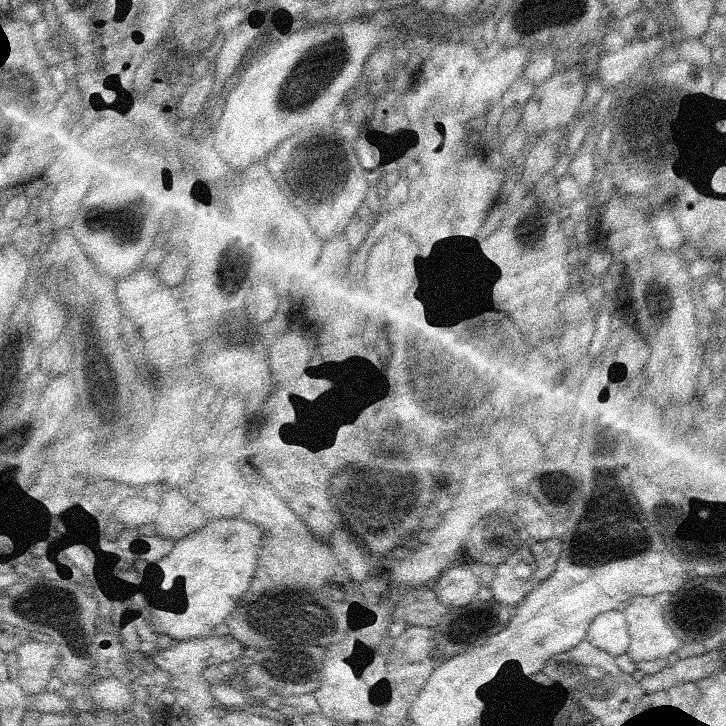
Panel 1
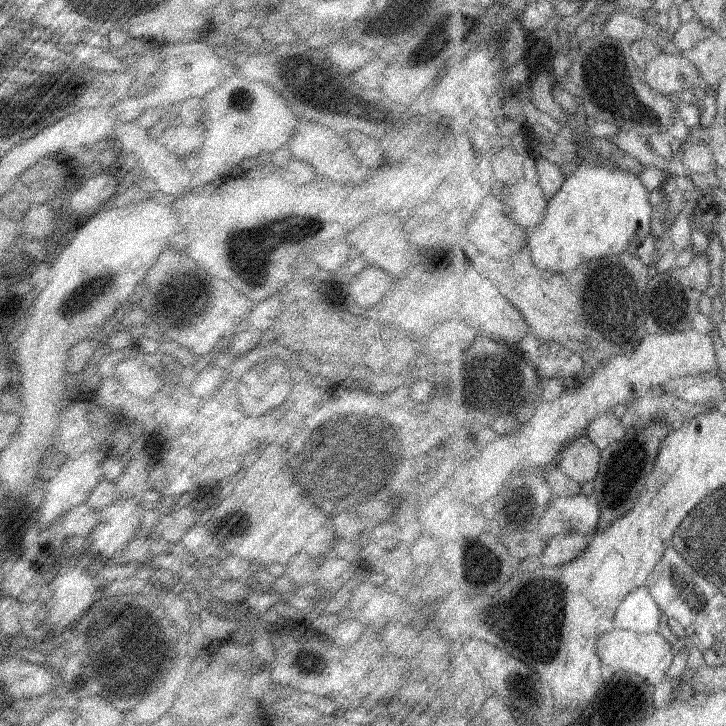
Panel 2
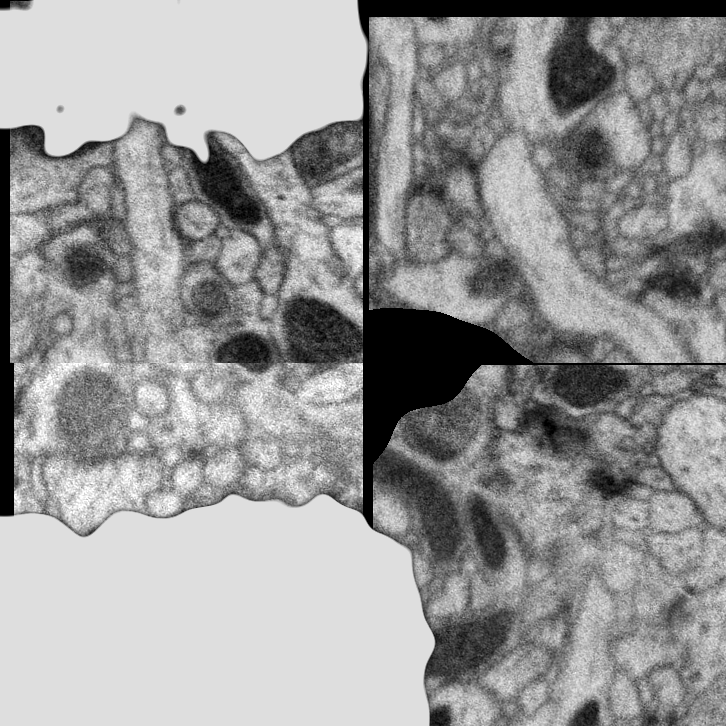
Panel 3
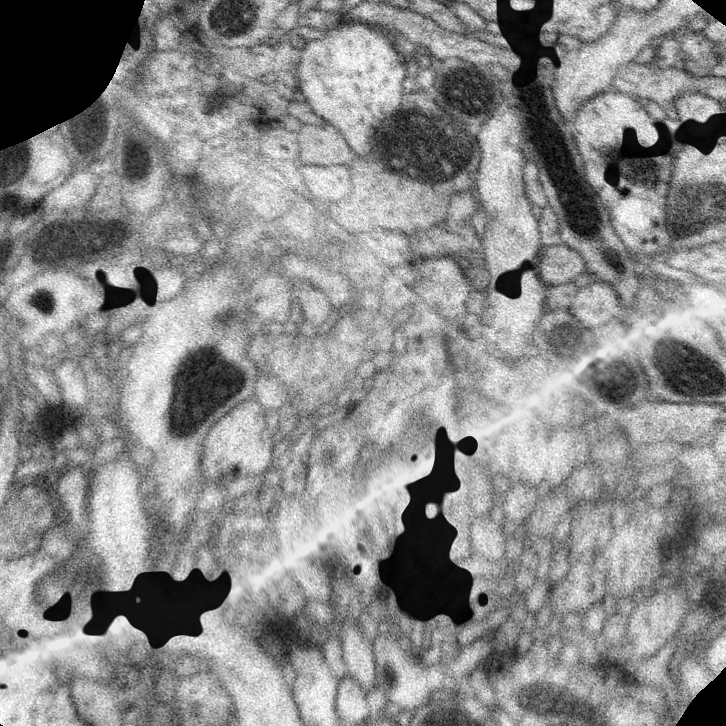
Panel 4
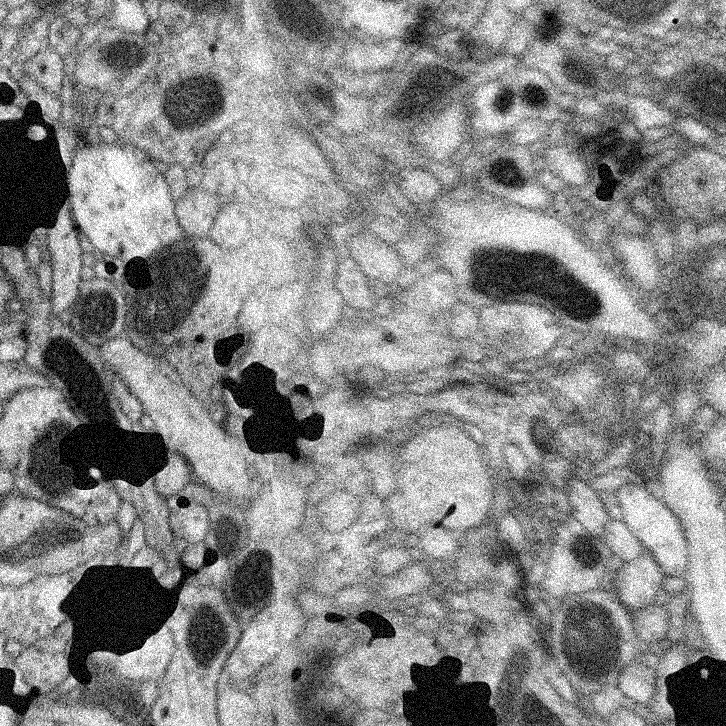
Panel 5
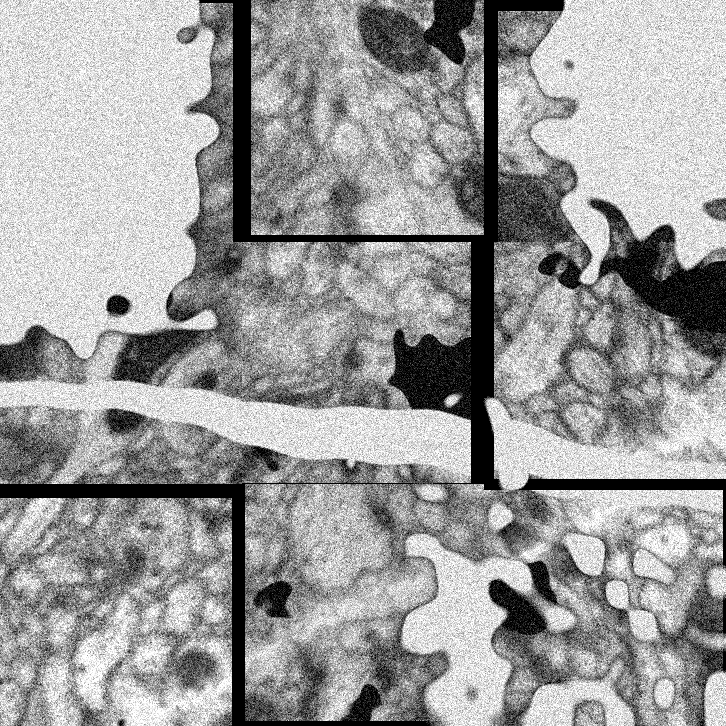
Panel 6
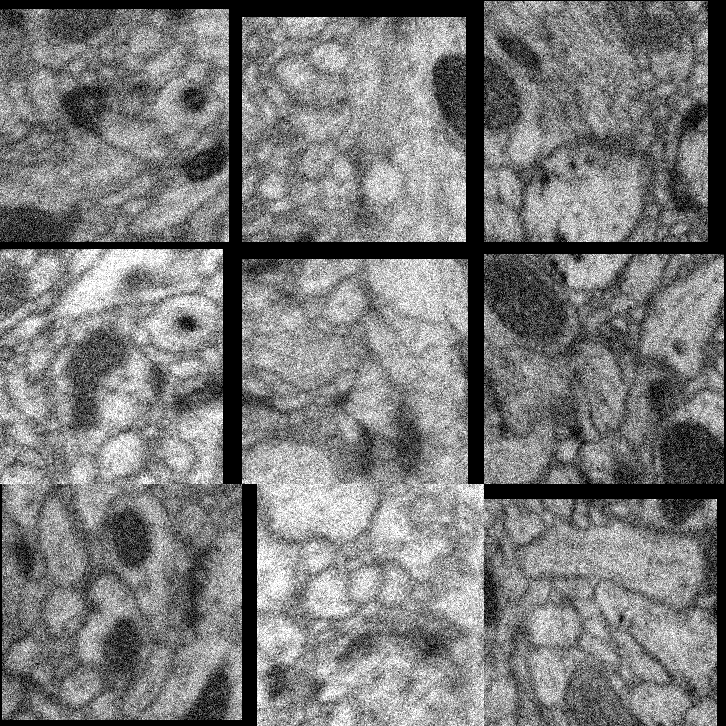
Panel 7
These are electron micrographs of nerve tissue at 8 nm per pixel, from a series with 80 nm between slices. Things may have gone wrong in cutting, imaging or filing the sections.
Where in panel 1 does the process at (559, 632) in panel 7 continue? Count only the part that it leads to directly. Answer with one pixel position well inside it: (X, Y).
(610, 633)

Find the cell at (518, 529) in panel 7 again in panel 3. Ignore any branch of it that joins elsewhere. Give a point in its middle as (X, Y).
(238, 260)

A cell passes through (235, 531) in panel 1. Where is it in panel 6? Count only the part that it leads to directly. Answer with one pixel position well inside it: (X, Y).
(527, 114)

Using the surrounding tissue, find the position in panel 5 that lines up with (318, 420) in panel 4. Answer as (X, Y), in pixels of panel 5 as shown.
(451, 372)

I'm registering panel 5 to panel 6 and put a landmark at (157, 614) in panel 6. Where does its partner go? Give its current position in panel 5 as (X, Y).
(602, 499)

